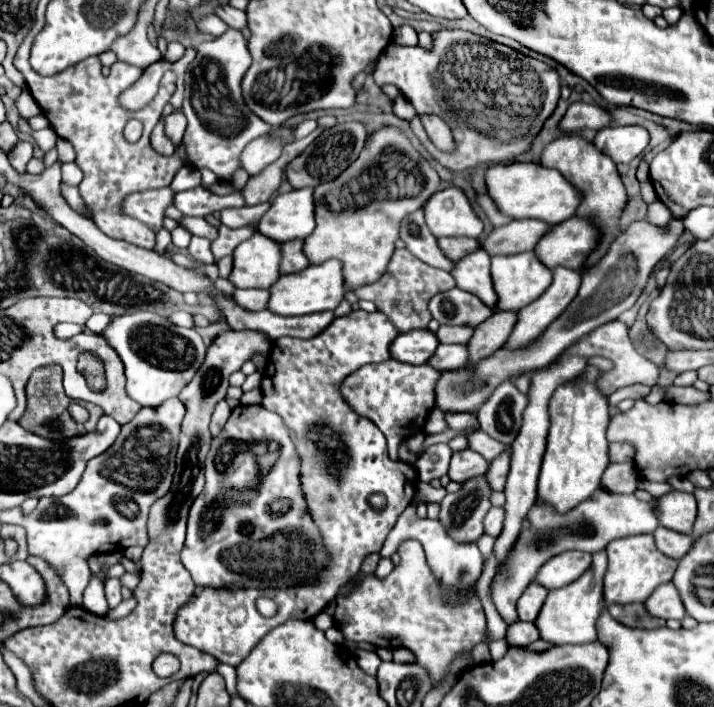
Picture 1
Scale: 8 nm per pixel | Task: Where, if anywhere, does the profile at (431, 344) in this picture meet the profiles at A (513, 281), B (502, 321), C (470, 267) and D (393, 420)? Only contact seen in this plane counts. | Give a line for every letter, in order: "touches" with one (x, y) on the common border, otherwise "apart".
A: apart
B: apart
C: apart
D: touches (407, 362)

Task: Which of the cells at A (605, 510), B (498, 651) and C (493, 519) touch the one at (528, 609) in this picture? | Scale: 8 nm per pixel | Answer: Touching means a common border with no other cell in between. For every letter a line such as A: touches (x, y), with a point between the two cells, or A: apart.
A: touches (519, 598)
B: apart
C: apart

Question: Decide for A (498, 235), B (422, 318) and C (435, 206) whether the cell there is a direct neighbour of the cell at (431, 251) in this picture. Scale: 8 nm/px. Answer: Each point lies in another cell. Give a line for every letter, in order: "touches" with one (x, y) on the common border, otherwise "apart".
A: apart
B: touches (427, 263)
C: touches (427, 225)

